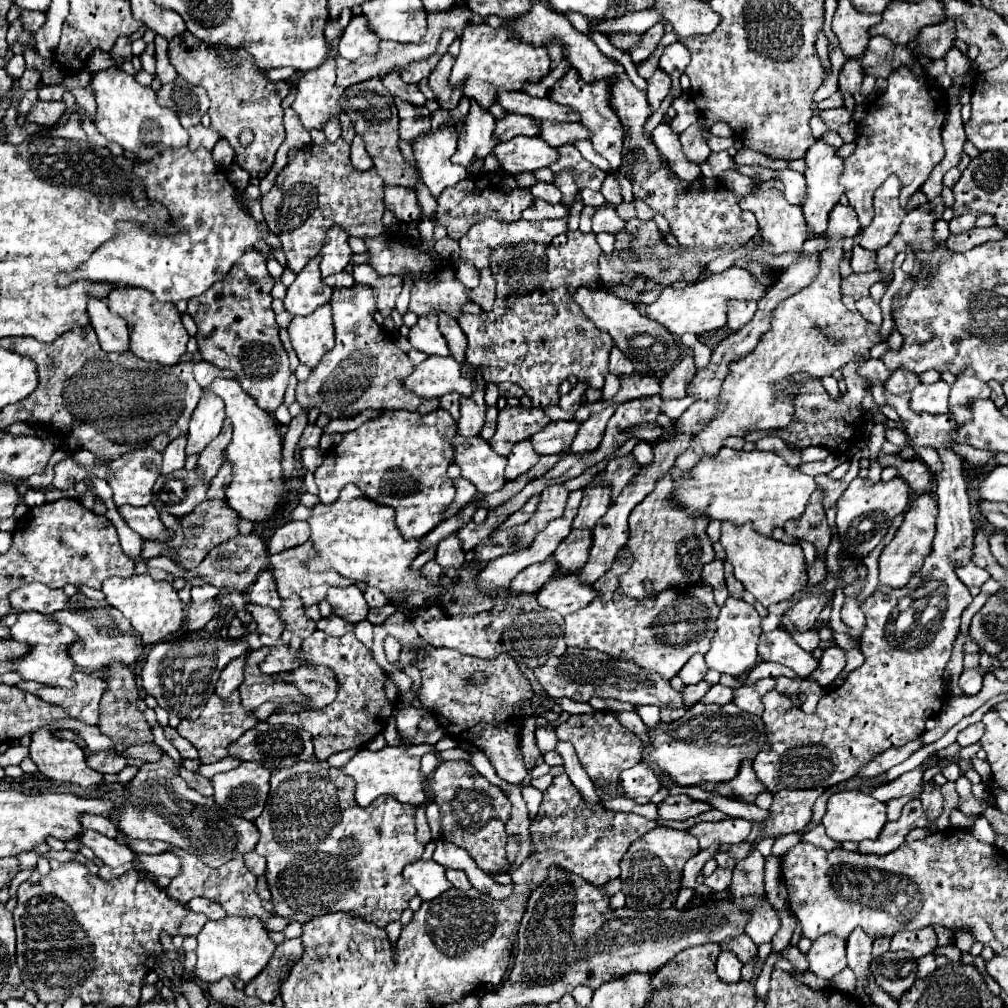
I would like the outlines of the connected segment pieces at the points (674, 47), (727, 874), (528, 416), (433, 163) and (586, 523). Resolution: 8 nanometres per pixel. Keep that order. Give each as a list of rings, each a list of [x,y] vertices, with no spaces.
[[[680,41],[664,47],[662,59],[660,59],[660,69],[670,73],[674,83],[678,83],[678,79],[684,73],[688,63],[690,63],[690,53],[688,53],[688,49]]]
[[[730,859],[724,867],[716,867],[716,871],[710,875],[710,877],[706,877],[706,885],[712,889],[712,893],[720,893],[720,891],[724,891],[724,889],[728,889],[728,885],[730,885],[730,877],[732,877],[732,871],[734,871],[734,861]]]
[[[504,407],[498,413],[496,435],[490,445],[500,455],[510,455],[514,443],[538,433],[550,423],[548,415],[540,407]]]
[[[444,127],[412,141],[418,171],[434,197],[468,177],[468,171],[462,165],[450,161],[450,155],[456,151],[456,139],[458,131],[454,127]]]
[[[590,485],[584,489],[584,499],[578,509],[578,517],[574,519],[574,527],[594,527],[596,521],[606,513],[612,503],[610,485]]]

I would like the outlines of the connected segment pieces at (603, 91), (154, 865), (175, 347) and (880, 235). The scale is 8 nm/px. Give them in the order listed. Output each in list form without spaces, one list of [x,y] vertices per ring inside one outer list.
[[[570,69],[550,91],[550,99],[558,101],[560,105],[570,105],[576,109],[582,117],[582,125],[592,131],[592,145],[594,151],[606,157],[612,165],[612,169],[618,169],[622,165],[622,147],[624,147],[624,131],[620,117],[610,107],[610,81],[598,79],[592,83],[586,83],[576,69]]]
[[[162,853],[162,855],[138,855],[136,863],[140,863],[140,867],[154,875],[166,875],[166,877],[176,877],[180,873],[180,859],[174,853]]]
[[[126,287],[116,289],[108,297],[108,307],[126,319],[130,329],[130,351],[144,361],[162,363],[162,365],[176,365],[180,357],[186,353],[188,333],[180,321],[180,313],[174,305],[164,305],[154,299],[154,295],[140,287]]]
[[[890,175],[876,191],[876,195],[874,195],[876,215],[874,215],[872,225],[862,231],[862,237],[860,237],[862,247],[878,251],[880,247],[888,245],[890,239],[898,233],[898,227],[900,227],[904,215],[908,215],[912,209],[916,209],[928,201],[926,195],[918,189],[918,193],[914,193],[914,197],[910,197],[910,201],[902,207],[900,189],[902,189],[900,179],[896,175]]]

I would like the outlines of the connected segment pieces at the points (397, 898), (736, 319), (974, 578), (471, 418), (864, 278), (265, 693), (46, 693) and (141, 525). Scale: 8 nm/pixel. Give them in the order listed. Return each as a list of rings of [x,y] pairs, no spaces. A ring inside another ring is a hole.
[[[312,757],[308,761],[298,761],[290,769],[278,769],[278,771],[274,771],[272,779],[270,779],[270,797],[266,801],[266,809],[254,821],[256,827],[258,827],[258,831],[260,831],[260,841],[256,845],[256,853],[266,859],[266,879],[268,879],[268,887],[270,887],[270,893],[272,893],[274,901],[284,901],[292,911],[298,911],[298,913],[304,913],[304,915],[312,915],[312,917],[314,915],[326,915],[326,913],[344,911],[344,913],[350,913],[352,917],[358,917],[358,919],[362,919],[366,923],[374,923],[376,927],[386,927],[388,923],[400,919],[402,911],[408,909],[408,901],[416,895],[416,889],[410,887],[404,881],[404,877],[402,877],[402,869],[408,863],[420,859],[422,853],[424,853],[424,845],[416,841],[416,823],[414,823],[416,807],[410,805],[410,803],[400,803],[392,795],[378,797],[368,807],[360,807],[356,803],[354,789],[356,789],[354,781],[342,769],[332,769],[328,765],[328,761],[320,761],[316,757]]]
[[[730,301],[730,309],[728,309],[728,329],[738,331],[740,327],[744,327],[756,311],[756,303],[754,301]]]
[[[968,563],[968,565],[964,565],[964,567],[958,567],[956,573],[958,573],[958,579],[960,579],[966,587],[982,587],[982,585],[990,579],[988,571],[976,567],[974,563]]]
[[[474,367],[474,371],[478,373],[478,381],[476,381],[478,387],[474,389],[472,397],[460,399],[460,419],[456,421],[456,433],[464,439],[478,437],[484,425],[484,417],[486,417],[486,403],[484,403],[484,389],[482,389],[484,383],[480,383],[484,379],[482,379],[480,369]]]
[[[874,271],[874,273],[862,273],[862,275],[856,275],[852,273],[848,279],[844,279],[844,293],[846,295],[852,295],[854,299],[858,297],[864,297],[868,295],[868,289],[880,281],[880,273]]]
[[[260,647],[250,653],[250,665],[246,665],[246,677],[240,685],[240,697],[242,705],[246,707],[260,707],[266,701],[274,703],[304,703],[308,701],[306,695],[298,693],[298,689],[282,679],[276,679],[272,675],[264,675],[258,667],[270,653],[270,647]]]
[[[76,671],[74,679],[76,679],[76,687],[72,689],[48,687],[48,689],[36,691],[36,695],[42,697],[46,703],[64,707],[70,717],[80,719],[88,725],[96,725],[98,723],[98,705],[106,691],[106,683],[94,677],[92,673],[82,673],[82,671]]]
[[[149,504],[144,507],[123,505],[117,507],[120,517],[126,521],[132,531],[136,531],[144,539],[166,539],[166,527],[158,519],[158,511]]]

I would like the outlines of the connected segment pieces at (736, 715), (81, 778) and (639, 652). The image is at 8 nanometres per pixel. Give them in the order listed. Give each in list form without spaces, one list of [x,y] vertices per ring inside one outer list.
[[[696,703],[692,709],[686,711],[686,715],[670,725],[660,723],[656,729],[650,729],[650,739],[652,739],[652,749],[648,751],[646,747],[642,749],[642,763],[652,767],[662,783],[666,787],[666,781],[662,779],[660,771],[666,771],[670,779],[678,785],[702,785],[702,783],[726,783],[732,781],[738,775],[738,769],[742,761],[754,761],[760,751],[768,751],[770,743],[766,737],[766,725],[760,715],[750,715],[736,705],[704,705]]]
[[[38,729],[30,743],[30,759],[38,765],[38,771],[54,781],[78,783],[92,787],[104,781],[104,775],[88,769],[84,751],[72,743],[54,739],[50,731]]]
[[[622,549],[620,555],[624,557],[618,557],[614,567],[594,583],[600,595],[588,607],[566,615],[564,641],[572,647],[598,649],[612,657],[634,661],[642,669],[652,669],[654,673],[672,679],[694,653],[704,655],[710,647],[714,635],[714,621],[720,613],[718,605],[714,605],[712,589],[706,585],[694,585],[680,591],[670,589],[654,597],[656,605],[652,609],[638,605],[634,609],[622,611],[614,603],[612,595],[618,589],[618,573],[630,563],[630,555],[626,549]]]

